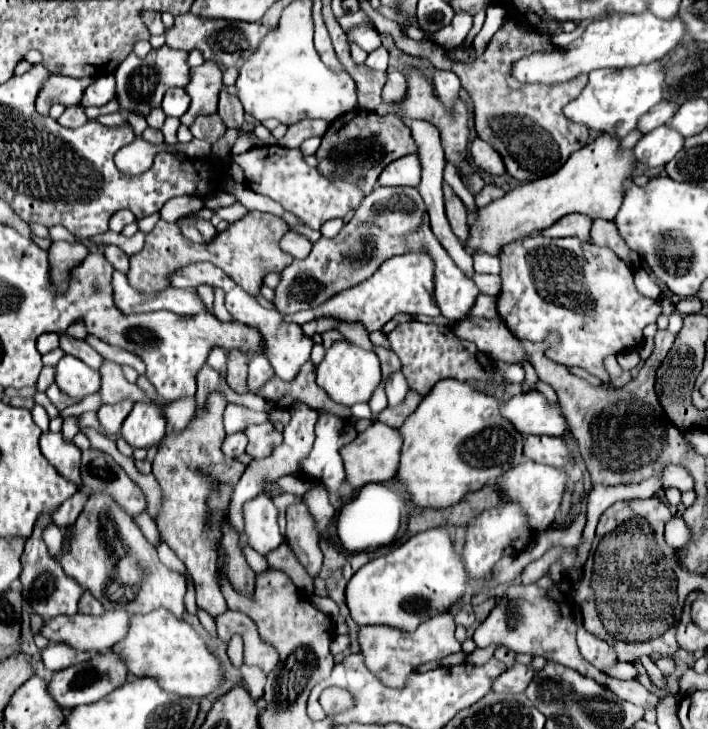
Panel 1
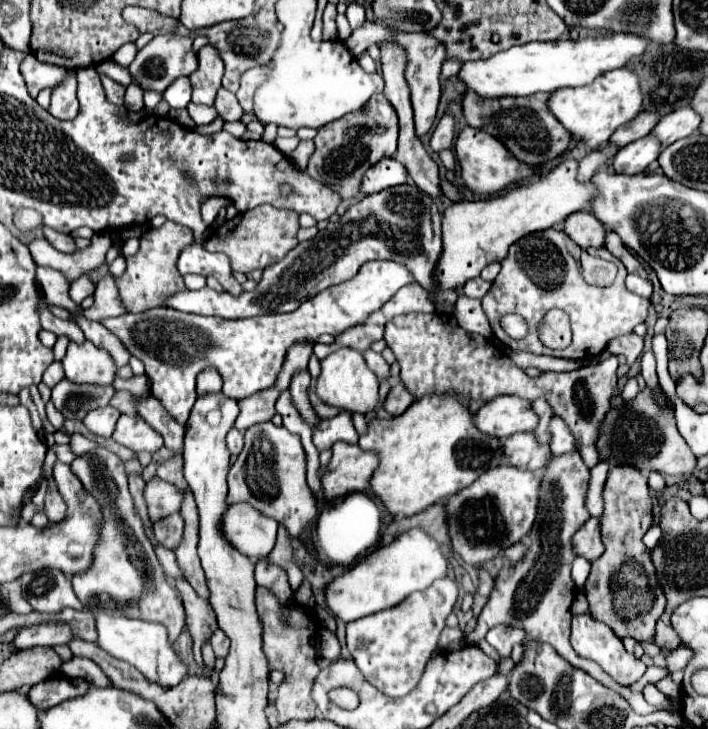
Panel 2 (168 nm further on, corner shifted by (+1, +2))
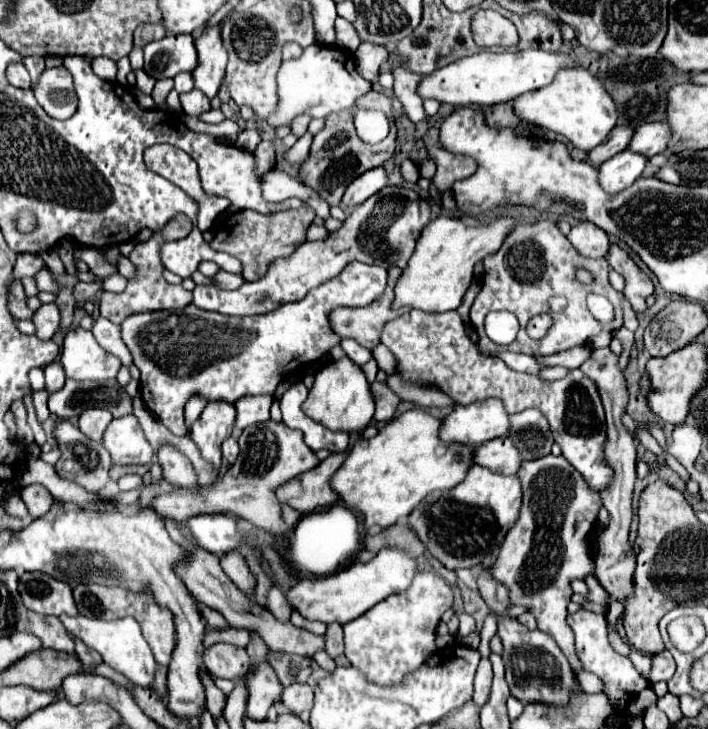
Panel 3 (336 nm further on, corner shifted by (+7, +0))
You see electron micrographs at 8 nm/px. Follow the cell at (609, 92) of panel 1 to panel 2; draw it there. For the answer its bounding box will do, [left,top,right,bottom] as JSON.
[548,68,642,150]

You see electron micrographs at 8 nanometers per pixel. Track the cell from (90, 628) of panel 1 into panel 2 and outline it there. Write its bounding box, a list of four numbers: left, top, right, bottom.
[14,624,72,650]

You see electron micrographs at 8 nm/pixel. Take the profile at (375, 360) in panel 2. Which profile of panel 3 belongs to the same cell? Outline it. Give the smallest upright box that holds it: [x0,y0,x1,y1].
[340,340,372,366]

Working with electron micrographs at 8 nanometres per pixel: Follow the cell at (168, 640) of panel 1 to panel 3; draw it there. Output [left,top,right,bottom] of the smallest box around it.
[60,614,156,686]

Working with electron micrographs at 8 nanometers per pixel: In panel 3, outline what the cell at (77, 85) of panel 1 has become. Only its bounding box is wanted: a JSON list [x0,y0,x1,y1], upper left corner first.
[6,62,30,90]

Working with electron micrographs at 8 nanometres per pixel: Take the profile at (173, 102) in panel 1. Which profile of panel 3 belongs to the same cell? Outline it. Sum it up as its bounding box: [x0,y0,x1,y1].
[174,72,194,94]

